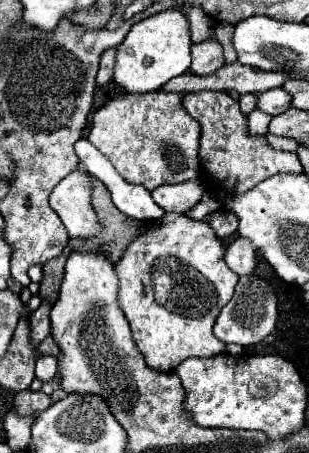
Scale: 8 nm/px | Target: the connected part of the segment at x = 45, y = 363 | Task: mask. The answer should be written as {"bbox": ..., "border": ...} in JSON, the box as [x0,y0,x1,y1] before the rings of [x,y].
{"bbox":[35,356,57,382],"border":[[[37,356],[37,368],[35,376],[41,382],[49,382],[57,372],[57,358],[55,356]]]}

